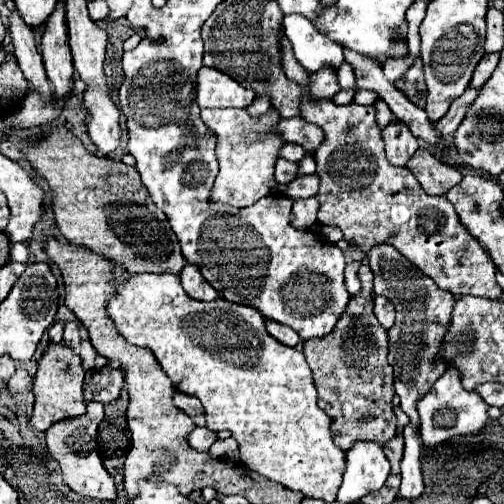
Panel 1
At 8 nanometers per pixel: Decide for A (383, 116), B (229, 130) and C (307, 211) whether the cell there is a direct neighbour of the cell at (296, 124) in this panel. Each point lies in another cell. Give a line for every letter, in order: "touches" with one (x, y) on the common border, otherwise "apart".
A: apart
B: touches (276, 133)
C: apart

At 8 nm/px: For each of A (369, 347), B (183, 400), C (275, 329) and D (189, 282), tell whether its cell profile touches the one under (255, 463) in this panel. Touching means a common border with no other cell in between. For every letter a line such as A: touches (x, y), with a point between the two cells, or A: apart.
A: touches (318, 405)
B: touches (199, 401)
C: touches (274, 337)
D: touches (193, 297)

